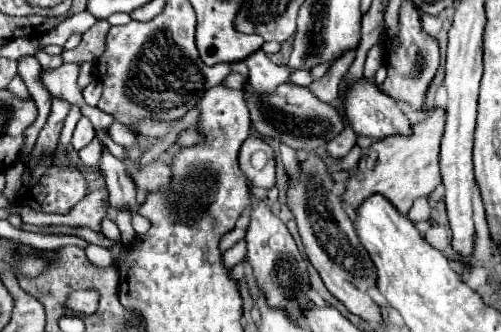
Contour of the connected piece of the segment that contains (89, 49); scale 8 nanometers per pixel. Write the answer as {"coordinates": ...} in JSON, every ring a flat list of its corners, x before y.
{"coordinates":[[99,20,82,35,82,41,76,49,64,51,64,63,74,63,74,61,96,61,102,51,106,49,106,35,108,35,110,23,107,20]]}

